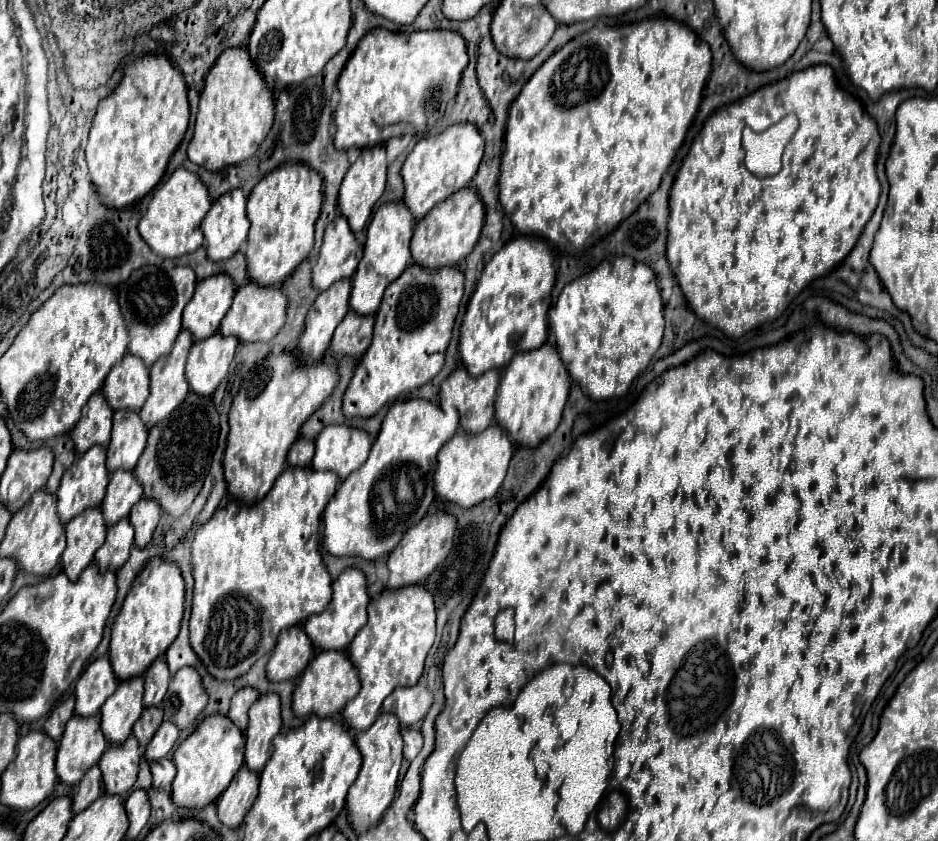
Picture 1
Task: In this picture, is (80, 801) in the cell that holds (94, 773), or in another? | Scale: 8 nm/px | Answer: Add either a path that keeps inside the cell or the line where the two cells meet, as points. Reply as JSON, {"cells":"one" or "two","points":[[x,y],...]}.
{"cells":"one","points":[[92,794],[86,797]]}

